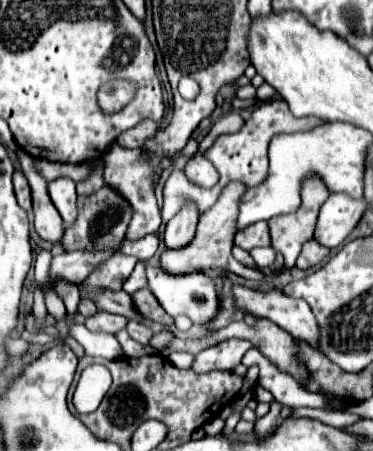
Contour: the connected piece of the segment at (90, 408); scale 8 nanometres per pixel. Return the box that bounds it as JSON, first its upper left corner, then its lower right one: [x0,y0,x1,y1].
[73,365,111,413]

